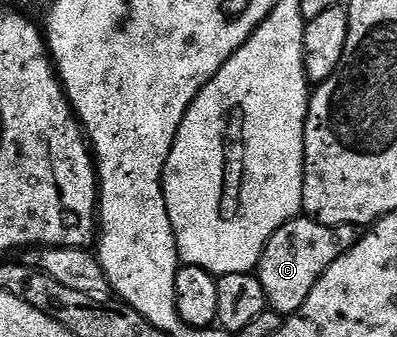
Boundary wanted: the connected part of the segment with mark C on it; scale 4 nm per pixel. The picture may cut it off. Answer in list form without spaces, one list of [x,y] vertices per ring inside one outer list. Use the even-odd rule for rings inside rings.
[[[306,217],[291,219],[281,225],[281,229],[277,229],[273,237],[269,237],[257,268],[261,289],[265,289],[268,308],[284,317],[301,309],[309,293],[313,293],[313,285],[321,281],[323,274],[329,269],[329,265],[337,261],[337,257],[353,249],[360,234],[360,228],[353,225],[330,227]]]

